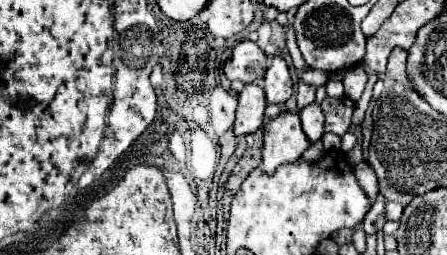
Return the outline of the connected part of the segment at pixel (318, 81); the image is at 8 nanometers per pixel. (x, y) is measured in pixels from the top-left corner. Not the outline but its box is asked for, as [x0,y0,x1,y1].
[299,69,327,85]

